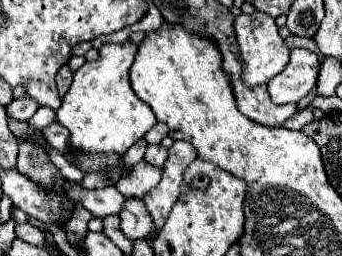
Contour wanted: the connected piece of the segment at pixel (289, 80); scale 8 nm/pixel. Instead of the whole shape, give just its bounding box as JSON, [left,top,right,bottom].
[267,49,321,103]

